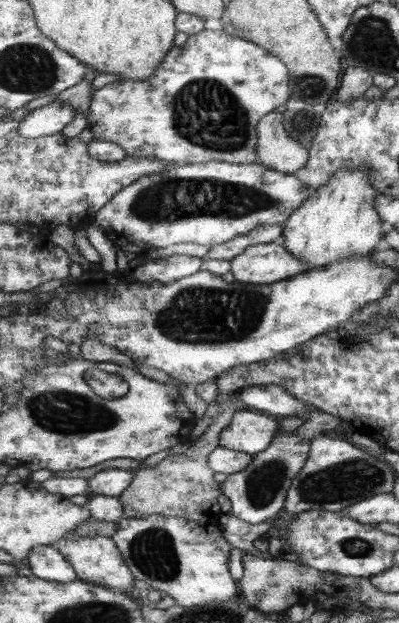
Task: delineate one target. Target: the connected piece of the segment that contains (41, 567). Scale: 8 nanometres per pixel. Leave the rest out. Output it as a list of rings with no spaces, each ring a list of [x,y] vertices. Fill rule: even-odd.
[[[37,545],[25,563],[33,574],[46,580],[65,583],[79,579],[73,564],[51,545]]]

